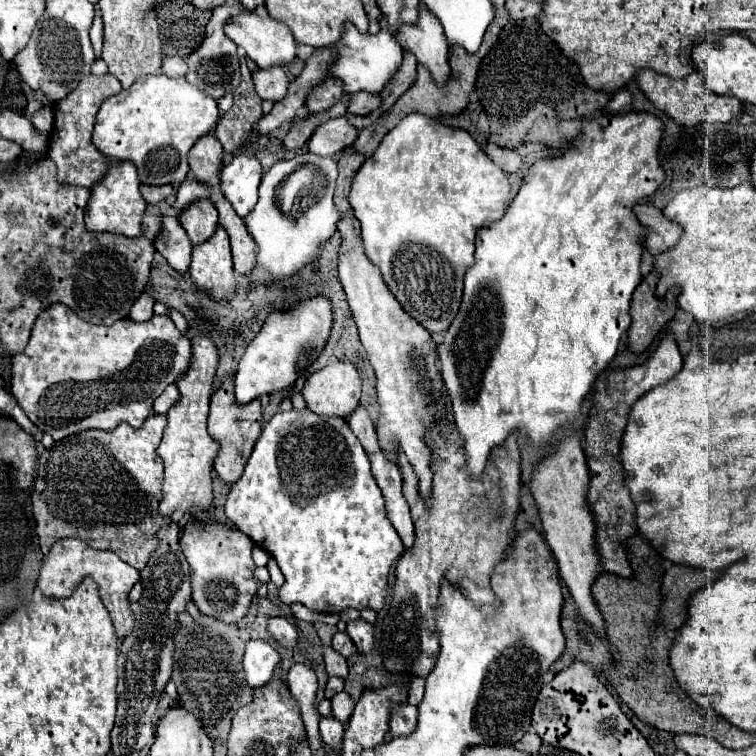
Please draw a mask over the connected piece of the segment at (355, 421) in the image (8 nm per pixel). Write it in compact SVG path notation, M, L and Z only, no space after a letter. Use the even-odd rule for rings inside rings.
M357 406L357 410L351 414L349 418L349 426L355 432L355 436L359 438L359 442L363 444L363 448L367 452L377 452L379 444L377 444L377 434L375 434L375 426L367 414L367 410L363 406Z

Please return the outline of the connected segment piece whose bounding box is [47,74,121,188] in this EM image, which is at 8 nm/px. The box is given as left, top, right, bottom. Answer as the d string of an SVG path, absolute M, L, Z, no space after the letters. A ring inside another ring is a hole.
M105 74L105 76L85 76L79 86L67 94L67 98L59 100L53 110L55 110L55 124L49 134L49 156L57 164L59 170L59 180L75 186L85 186L91 188L95 182L101 182L105 174L109 172L111 162L93 146L91 142L91 132L95 126L95 114L99 112L99 106L109 98L121 92L121 82L117 82L115 76Z

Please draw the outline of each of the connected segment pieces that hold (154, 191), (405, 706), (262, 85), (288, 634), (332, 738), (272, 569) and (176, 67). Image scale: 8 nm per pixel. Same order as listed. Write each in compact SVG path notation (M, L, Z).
M141 184L141 194L143 194L143 198L145 198L149 204L159 204L159 202L163 202L171 192L173 192L173 186L171 186L171 184L165 184L165 186Z
M395 702L389 718L389 732L391 736L409 734L417 724L417 706L409 702Z
M275 66L275 68L267 68L267 70L255 70L253 84L255 84L257 94L263 100L271 100L275 104L285 98L289 80L287 80L287 74L279 66Z
M284 617L271 618L268 622L268 632L271 638L277 638L287 649L293 649L299 638L295 626Z
M333 716L321 718L319 720L319 730L321 730L321 738L327 746L337 746L343 738L343 724Z
M273 557L269 558L267 569L270 574L270 580L273 582L278 588L282 586L284 583L284 576L279 570L277 563Z
M173 56L173 58L165 58L163 60L163 74L171 76L171 78L179 78L179 76L185 76L187 74L187 62L179 56Z

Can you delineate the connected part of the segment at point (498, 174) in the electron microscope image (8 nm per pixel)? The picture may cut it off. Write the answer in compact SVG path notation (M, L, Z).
M417 112L407 114L357 172L349 202L361 222L365 254L379 268L403 310L431 334L445 332L451 326L463 296L463 276L473 266L475 236L503 218L511 204L509 190L507 174L485 156L469 132L447 128Z

